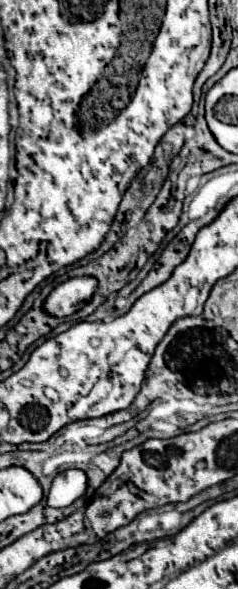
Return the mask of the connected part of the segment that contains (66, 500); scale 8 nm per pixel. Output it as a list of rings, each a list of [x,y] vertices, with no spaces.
[[[69,469],[59,473],[53,479],[51,491],[47,495],[47,503],[51,507],[67,507],[71,505],[77,497],[81,497],[87,489],[87,477],[79,469]]]

